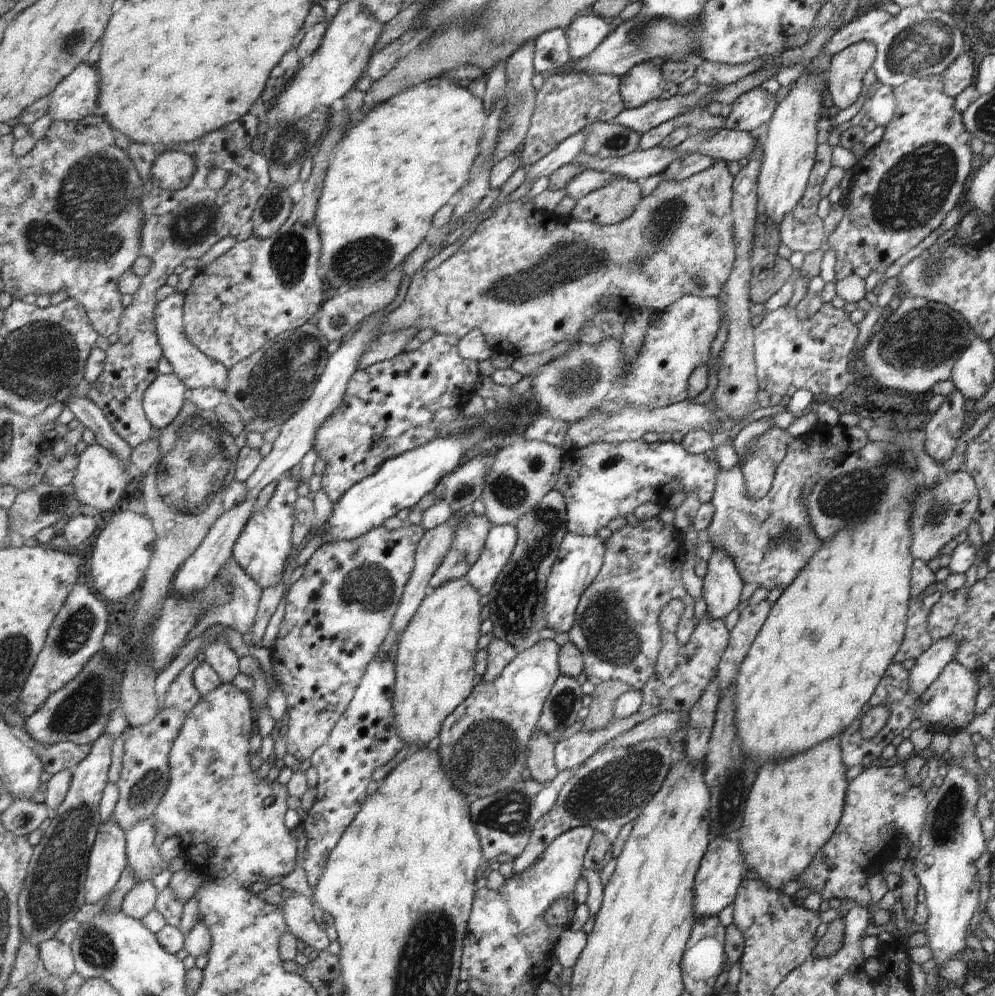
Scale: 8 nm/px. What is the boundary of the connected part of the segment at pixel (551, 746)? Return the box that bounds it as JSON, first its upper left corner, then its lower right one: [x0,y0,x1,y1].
[527,730,561,784]

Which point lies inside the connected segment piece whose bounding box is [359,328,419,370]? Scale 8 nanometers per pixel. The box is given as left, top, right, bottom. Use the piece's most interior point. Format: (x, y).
(392, 344)

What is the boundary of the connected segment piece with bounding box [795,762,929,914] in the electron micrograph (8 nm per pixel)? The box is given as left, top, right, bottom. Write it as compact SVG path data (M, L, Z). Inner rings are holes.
M903 764L893 766L869 766L859 772L845 790L845 804L841 822L835 832L823 844L821 850L813 856L809 866L795 878L803 888L811 888L811 894L817 892L823 898L823 904L829 900L839 900L841 914L847 912L853 904L861 904L867 910L871 908L871 894L867 888L867 876L877 874L883 868L887 858L893 858L895 846L899 842L909 844L909 858L915 860L917 840L925 822L927 798L921 788L913 786L903 776Z

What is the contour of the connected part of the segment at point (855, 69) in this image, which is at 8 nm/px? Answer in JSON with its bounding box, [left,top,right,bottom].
[823,40,877,110]

